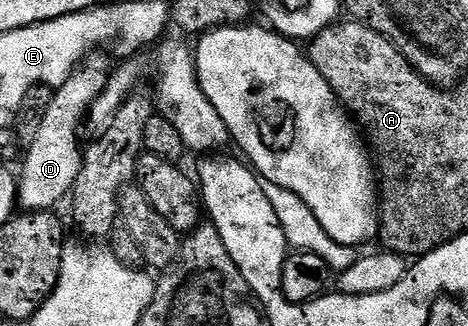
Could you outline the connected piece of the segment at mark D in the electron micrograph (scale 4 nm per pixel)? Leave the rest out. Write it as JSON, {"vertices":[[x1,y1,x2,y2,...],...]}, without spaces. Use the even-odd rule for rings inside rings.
{"vertices":[[103,53,89,54,53,93,46,108,46,116,42,116,42,124,38,132,34,132,34,140,27,143,18,166,20,174,18,170,16,188,16,200,21,211,52,210,63,198,65,201,71,195,72,185,74,180,78,180,84,159,82,142,80,146,80,125,85,125,92,101,104,91,108,83,110,65,100,54]]}

